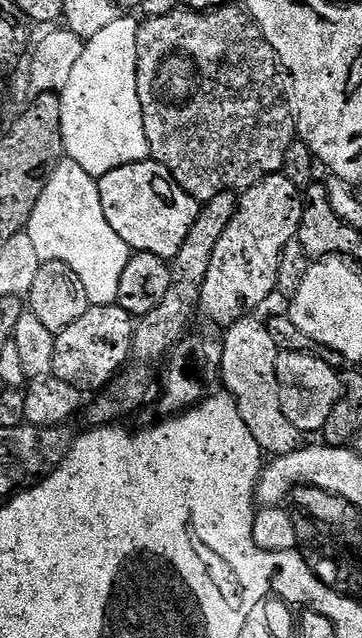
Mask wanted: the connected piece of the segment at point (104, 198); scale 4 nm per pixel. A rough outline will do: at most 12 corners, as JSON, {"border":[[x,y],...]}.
{"border":[[150,158],[97,180],[111,230],[172,261],[199,211]]}

